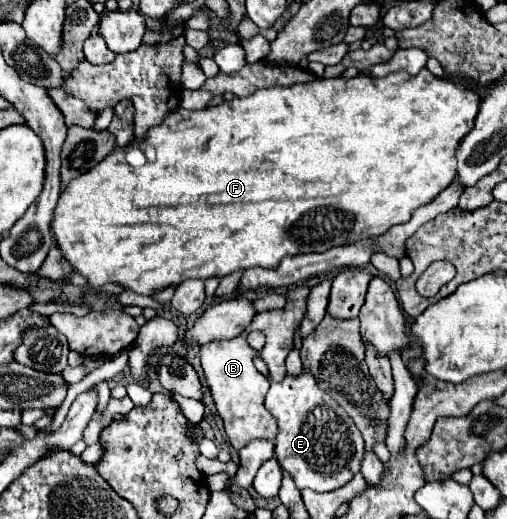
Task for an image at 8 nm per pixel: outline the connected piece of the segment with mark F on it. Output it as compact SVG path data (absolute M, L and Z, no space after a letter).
M424 67L418 75L398 71L382 79L358 75L352 79L314 79L310 83L300 83L292 87L260 89L248 97L234 97L232 101L224 101L220 105L204 107L198 111L178 107L176 111L168 113L168 117L164 117L160 125L152 127L146 137L134 139L130 143L130 147L138 147L144 153L148 149L154 149L154 155L146 159L142 167L132 167L126 161L126 149L114 149L112 153L108 153L108 157L104 157L104 161L100 161L88 173L72 179L64 187L54 209L54 221L50 225L52 237L62 257L72 265L76 273L86 277L90 287L100 289L112 283L120 285L126 291L148 297L168 287L176 287L188 279L222 279L234 271L246 271L252 267L276 269L278 261L296 253L324 253L324 249L332 249L336 245L354 243L364 237L378 237L386 233L392 225L406 223L416 207L430 203L442 189L446 189L456 179L454 151L460 139L472 129L474 117L478 113L478 103L480 97L476 91L448 79L438 79Z

